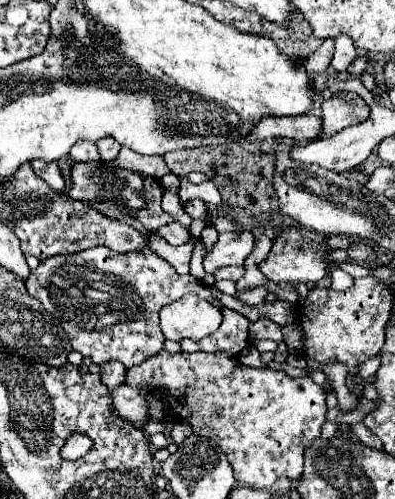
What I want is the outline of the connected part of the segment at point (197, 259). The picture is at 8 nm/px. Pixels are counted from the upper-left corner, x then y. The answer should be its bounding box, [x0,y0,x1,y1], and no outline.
[190,239,206,280]

